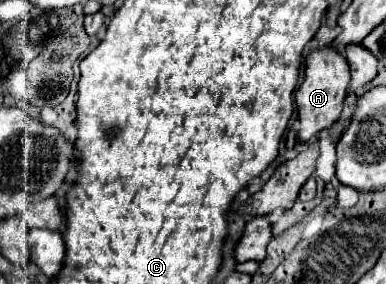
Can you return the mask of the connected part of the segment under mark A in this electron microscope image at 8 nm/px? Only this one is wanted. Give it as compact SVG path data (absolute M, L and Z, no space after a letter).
M322 47L318 51L312 51L306 61L306 73L304 83L296 91L296 105L298 105L298 143L308 143L314 135L318 135L324 129L330 129L332 123L340 117L342 103L348 89L348 63L344 55L334 47Z

